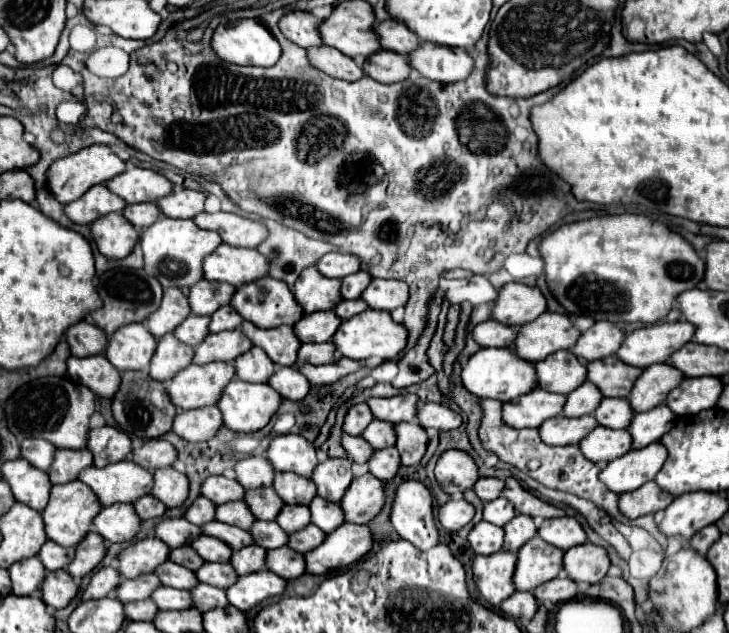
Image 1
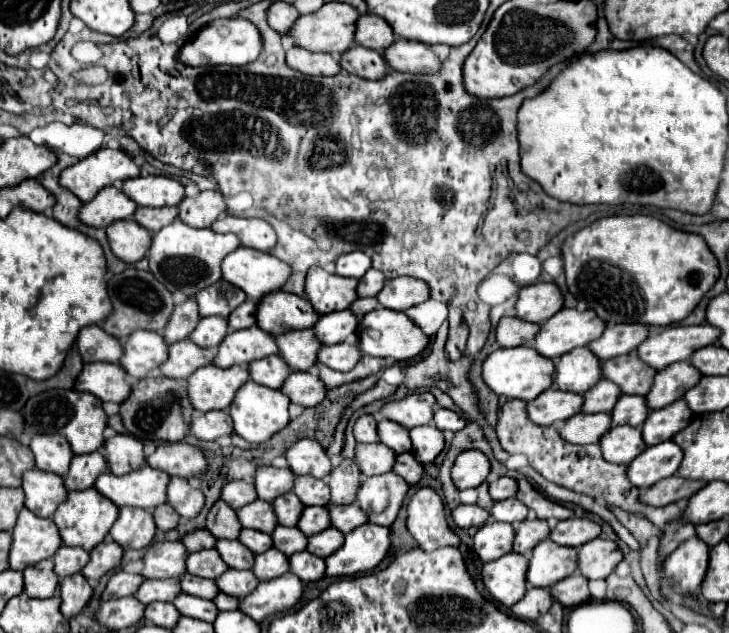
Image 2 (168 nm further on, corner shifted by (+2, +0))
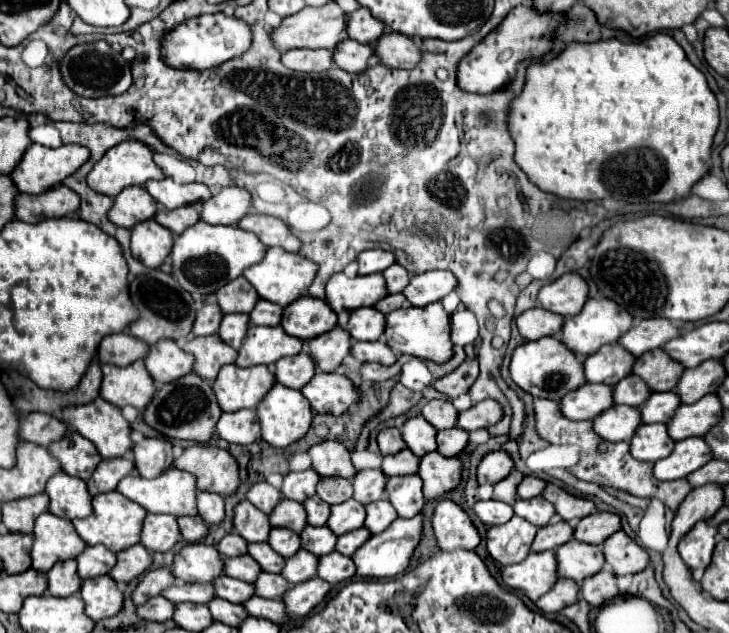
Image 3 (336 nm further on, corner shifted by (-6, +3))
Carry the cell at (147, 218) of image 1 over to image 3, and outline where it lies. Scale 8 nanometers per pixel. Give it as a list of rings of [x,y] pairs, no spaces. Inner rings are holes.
[[[158,206],[154,220],[162,226],[166,226],[174,236],[184,232],[188,226],[196,224],[200,220],[200,214],[196,212],[194,206],[182,206],[176,210],[168,210],[164,206]]]

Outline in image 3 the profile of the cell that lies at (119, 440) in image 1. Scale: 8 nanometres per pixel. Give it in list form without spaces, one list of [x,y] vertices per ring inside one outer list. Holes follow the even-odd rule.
[[[144,438],[132,446],[136,472],[142,478],[156,478],[172,464],[172,444],[166,438]]]

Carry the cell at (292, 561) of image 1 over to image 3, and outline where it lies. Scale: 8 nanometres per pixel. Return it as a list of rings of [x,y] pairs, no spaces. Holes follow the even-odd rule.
[[[340,552],[324,554],[324,556],[318,558],[316,576],[330,582],[330,584],[338,584],[342,580],[348,580],[348,578],[354,576],[352,560],[348,556],[342,556]]]

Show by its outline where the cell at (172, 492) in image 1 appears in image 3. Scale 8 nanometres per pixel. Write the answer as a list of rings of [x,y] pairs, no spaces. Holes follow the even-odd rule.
[[[198,492],[196,494],[198,514],[206,524],[218,524],[224,518],[224,498],[214,492]]]

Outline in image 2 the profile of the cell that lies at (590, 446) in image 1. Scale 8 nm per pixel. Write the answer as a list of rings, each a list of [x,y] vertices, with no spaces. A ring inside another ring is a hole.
[[[628,425],[612,427],[600,439],[600,447],[608,463],[624,463],[624,465],[634,461],[636,455],[640,455],[646,449],[644,439],[640,437],[640,429]]]

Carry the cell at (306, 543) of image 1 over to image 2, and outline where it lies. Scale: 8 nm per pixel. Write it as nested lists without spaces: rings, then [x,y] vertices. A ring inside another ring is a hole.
[[[330,527],[318,535],[312,535],[308,539],[308,551],[318,557],[332,555],[340,545],[344,543],[344,533],[340,533],[336,527]]]

